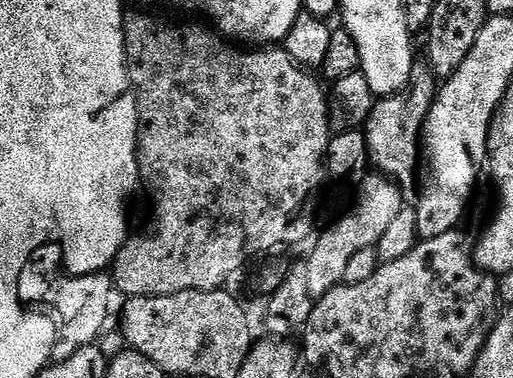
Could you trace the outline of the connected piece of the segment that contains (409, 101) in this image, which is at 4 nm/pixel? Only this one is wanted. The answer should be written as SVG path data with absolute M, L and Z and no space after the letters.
M416 63L410 77L408 88L391 97L381 97L373 104L372 113L368 117L362 132L368 140L368 161L375 172L385 176L390 181L396 182L401 190L408 188L416 181L416 168L422 165L422 134L424 123L428 120L428 113L432 104L436 102L438 92L438 78L426 63Z

